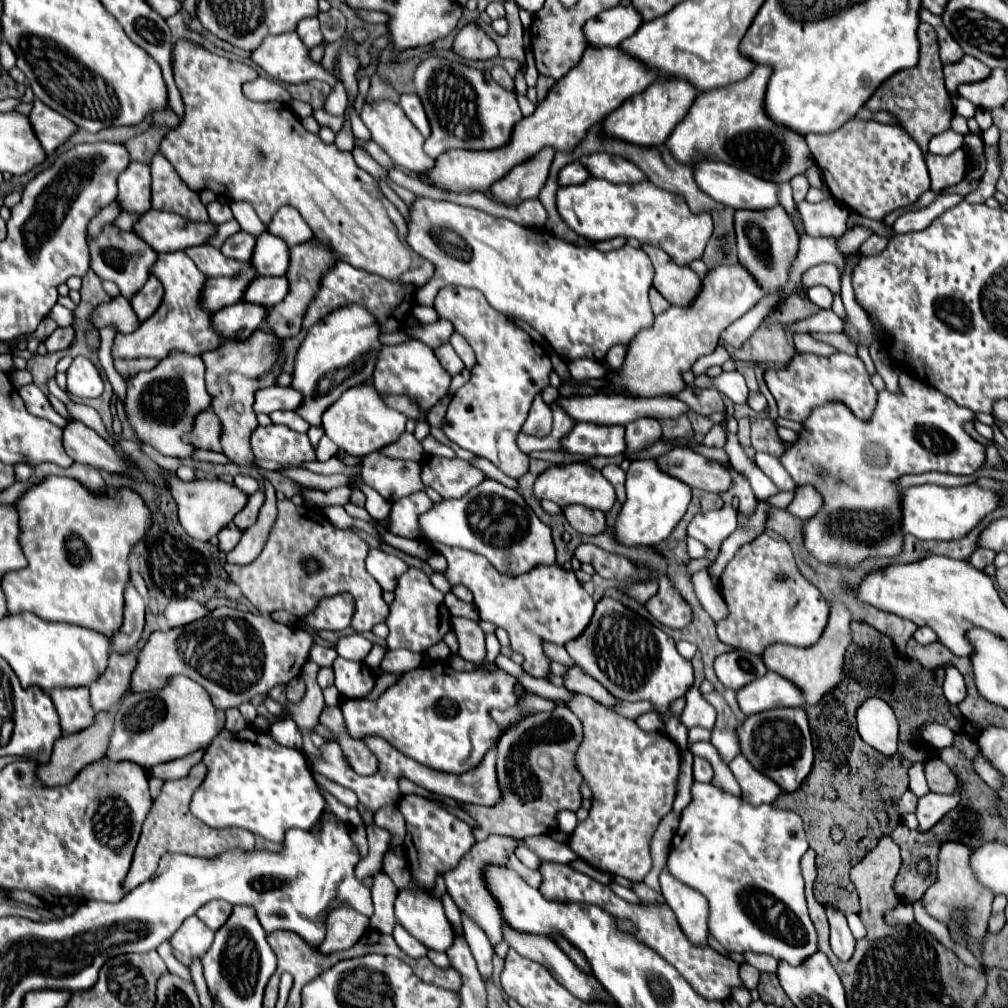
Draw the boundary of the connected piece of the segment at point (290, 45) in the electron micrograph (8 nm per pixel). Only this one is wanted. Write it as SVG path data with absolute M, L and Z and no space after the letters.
M295 32L267 36L259 44L259 48L251 52L251 58L275 80L289 84L321 80L329 82L331 87L336 84L336 79L329 72L325 72L309 58L309 50L305 48L305 44L301 44Z

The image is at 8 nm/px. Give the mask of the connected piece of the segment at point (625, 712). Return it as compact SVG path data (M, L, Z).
M621 701L617 706L611 709L628 719L635 720L639 715L654 710L654 707L647 701L636 703Z

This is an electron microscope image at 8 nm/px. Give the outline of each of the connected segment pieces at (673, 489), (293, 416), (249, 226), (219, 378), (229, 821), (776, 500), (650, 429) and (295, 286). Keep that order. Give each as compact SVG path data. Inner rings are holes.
M635 460L627 470L627 500L619 510L619 516L613 526L613 536L623 546L655 546L663 542L677 522L683 518L689 500L691 488L681 480L661 472L655 460Z
M279 410L279 412L271 412L269 418L273 420L273 424L283 424L295 432L307 432L309 424L297 414L297 412L289 412L289 410Z
M231 202L231 212L235 216L235 220L241 224L241 230L259 236L261 232L267 230L267 226L259 220L259 216L255 214L253 206L249 202Z
M259 328L245 340L229 340L221 348L205 352L201 356L207 366L207 392L209 396L213 396L211 408L223 424L223 452L229 460L233 460L235 464L239 462L247 468L253 466L249 436L257 428L257 418L253 412L253 394L261 388L277 384L277 376L283 372L283 362L279 360L279 344L281 340L273 340L269 332L261 332Z
M223 730L209 744L203 758L207 778L195 790L190 810L211 828L237 826L281 844L288 829L311 830L325 808L325 800L301 752L279 746L265 732L253 736L255 740L237 740L235 734Z
M794 487L790 491L781 492L777 495L774 495L774 496L770 497L767 500L767 502L771 506L775 506L775 507L778 507L778 508L786 508L792 502L796 493L797 492L795 492L795 487Z
M641 418L625 424L627 452L637 452L649 448L657 438L661 438L661 426L653 418Z
M315 240L293 246L291 248L291 264L285 274L289 280L289 294L285 296L283 302L269 308L269 314L267 314L265 322L261 324L261 328L273 330L277 334L277 338L281 338L281 340L297 336L301 330L301 316L305 316L305 308L309 308L309 300L313 300L313 292L317 292L317 280L321 278L321 272L325 272L325 268L329 268L329 264L335 264L335 262L337 262L337 256L333 256L333 252L329 252L329 248L325 248L325 244L317 244Z

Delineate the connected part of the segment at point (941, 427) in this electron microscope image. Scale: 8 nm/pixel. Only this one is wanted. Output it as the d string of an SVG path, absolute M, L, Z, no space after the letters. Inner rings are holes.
M901 372L899 376L899 384L901 384L901 394L891 394L887 390L883 390L879 394L879 400L877 400L877 406L875 406L875 412L871 416L869 422L863 422L859 420L853 412L849 412L849 408L845 408L845 404L841 402L829 402L829 404L823 404L823 406L817 406L813 408L813 412L809 414L809 418L803 422L803 428L799 430L799 440L793 442L785 454L781 456L781 464L783 468L789 472L789 476L793 478L793 482L797 486L813 486L821 496L823 496L823 506L819 508L819 512L809 518L801 532L803 532L803 544L805 544L805 550L819 562L827 564L827 566L839 566L839 568L853 568L857 564L861 564L863 560L867 558L895 558L903 552L903 532L901 532L901 486L897 484L897 480L905 474L923 474L923 472L931 472L931 470L937 470L937 472L944 472L954 475L971 475L977 471L985 462L986 448L983 444L975 442L969 434L965 434L963 430L963 424L965 422L971 422L973 420L973 412L969 408L961 408L957 404L953 404L953 400L949 400L949 396L937 392L931 384L919 380L919 378L913 378L909 376L907 372Z

